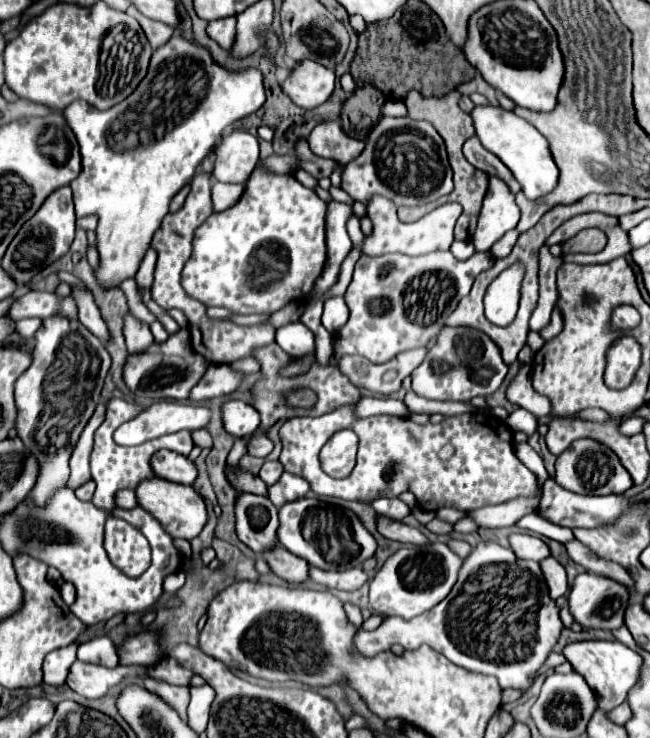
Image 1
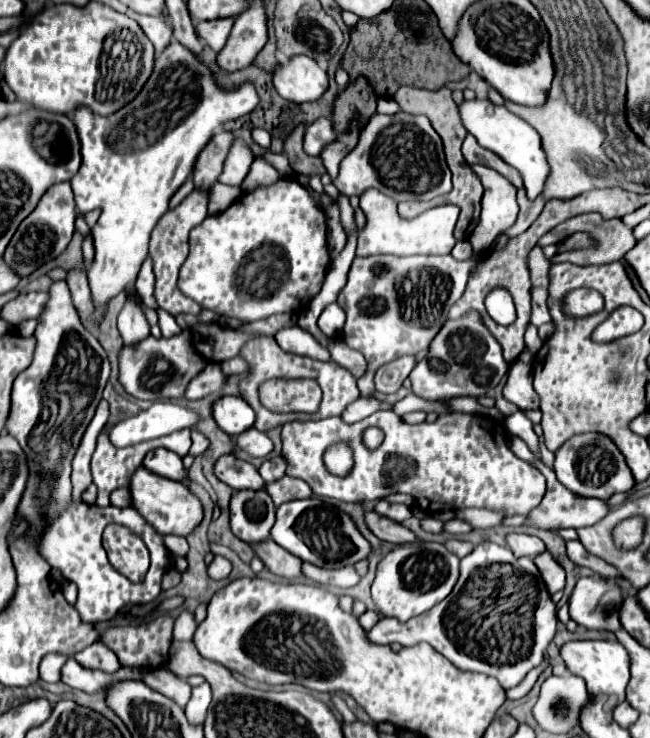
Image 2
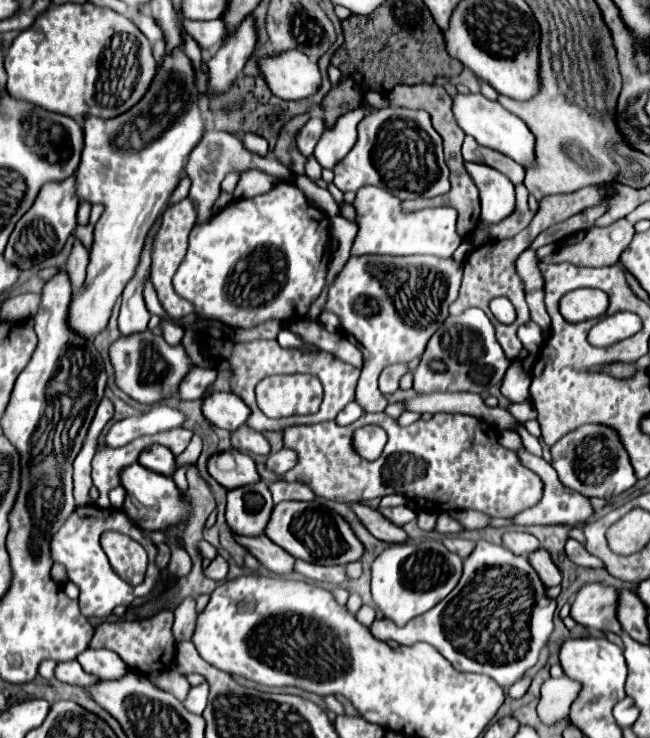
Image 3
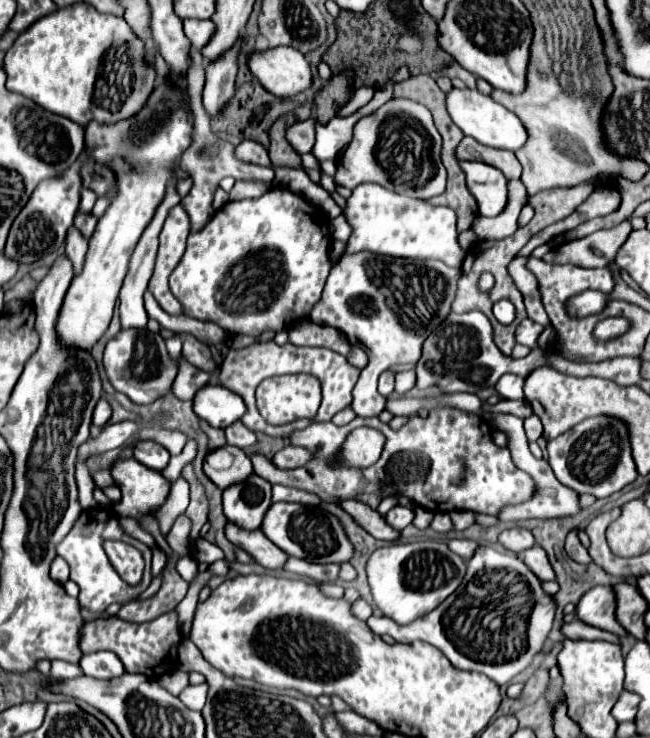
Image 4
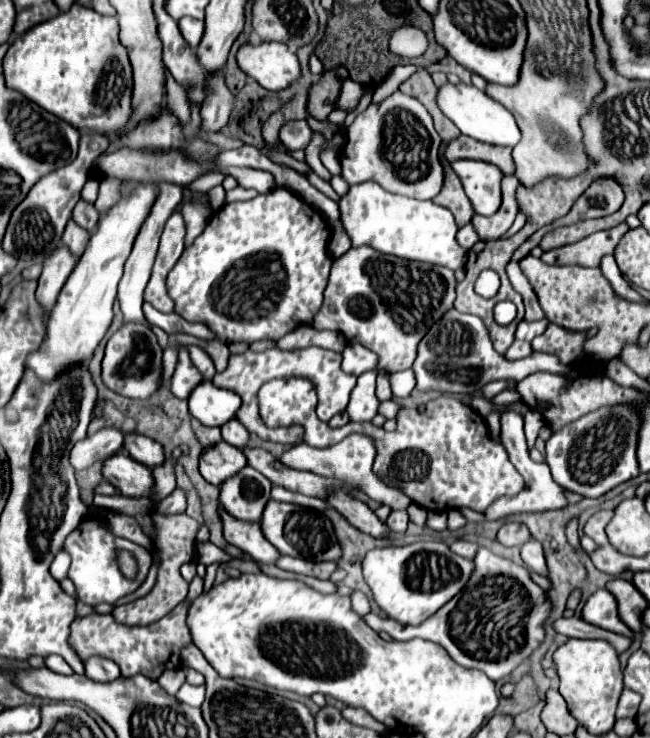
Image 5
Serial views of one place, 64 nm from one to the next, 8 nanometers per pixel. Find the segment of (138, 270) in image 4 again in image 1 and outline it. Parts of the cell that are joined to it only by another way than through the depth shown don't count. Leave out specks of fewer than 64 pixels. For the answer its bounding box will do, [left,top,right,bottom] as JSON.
[124,314,156,354]

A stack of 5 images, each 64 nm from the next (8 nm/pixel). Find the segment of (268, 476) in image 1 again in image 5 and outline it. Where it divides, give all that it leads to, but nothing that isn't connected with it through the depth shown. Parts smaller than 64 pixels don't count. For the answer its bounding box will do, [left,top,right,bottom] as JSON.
[278,434,412,510]

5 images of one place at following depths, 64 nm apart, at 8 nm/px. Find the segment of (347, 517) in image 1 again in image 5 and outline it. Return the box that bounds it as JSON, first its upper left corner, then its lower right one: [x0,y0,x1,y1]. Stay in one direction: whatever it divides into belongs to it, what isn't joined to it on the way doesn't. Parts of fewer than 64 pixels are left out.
[260,500,342,562]

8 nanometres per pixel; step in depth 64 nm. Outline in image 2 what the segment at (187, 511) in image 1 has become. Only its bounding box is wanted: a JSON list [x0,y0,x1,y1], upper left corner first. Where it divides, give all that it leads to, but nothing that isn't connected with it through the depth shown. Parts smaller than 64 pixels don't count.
[130,468,204,536]

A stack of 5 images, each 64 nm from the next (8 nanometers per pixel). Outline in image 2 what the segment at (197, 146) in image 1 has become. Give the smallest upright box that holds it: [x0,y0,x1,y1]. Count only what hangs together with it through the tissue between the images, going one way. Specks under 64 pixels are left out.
[70,40,260,320]

